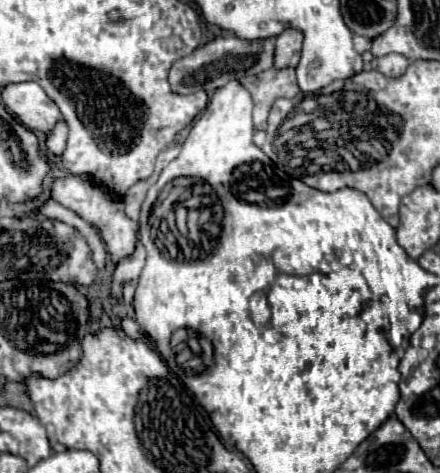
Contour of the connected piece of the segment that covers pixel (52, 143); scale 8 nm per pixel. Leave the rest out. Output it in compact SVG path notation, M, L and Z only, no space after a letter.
M58 120L54 130L46 134L46 150L52 156L62 156L66 150L66 142L68 142L68 124L64 120Z

